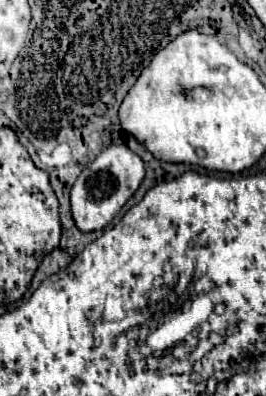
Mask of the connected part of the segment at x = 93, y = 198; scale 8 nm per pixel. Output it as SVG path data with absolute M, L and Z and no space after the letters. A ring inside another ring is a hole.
M111 145L99 153L99 157L81 171L75 185L71 187L71 213L77 229L87 233L107 227L127 203L127 199L137 191L143 175L145 167L141 157L135 155L127 145Z

